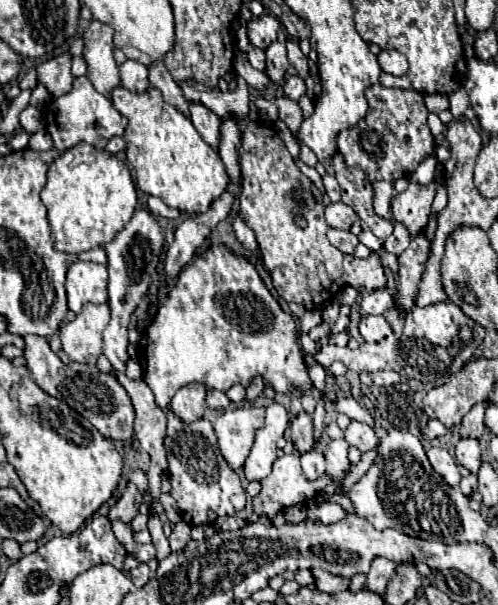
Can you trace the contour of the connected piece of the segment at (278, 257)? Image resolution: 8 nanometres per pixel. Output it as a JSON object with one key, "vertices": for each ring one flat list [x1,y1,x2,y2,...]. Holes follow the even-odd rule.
{"vertices":[[256,120,248,122,246,130,242,132,240,154,240,216,254,230,264,266,272,276,274,288,286,302,298,302,312,310,332,300,342,286,354,286,360,292,386,286,384,268,374,252,366,260,350,256,348,262,348,256,328,242,328,224,324,220,322,194,298,170,294,158,272,126,265,126],[294,212,306,214,310,226,296,228,292,222]]}

